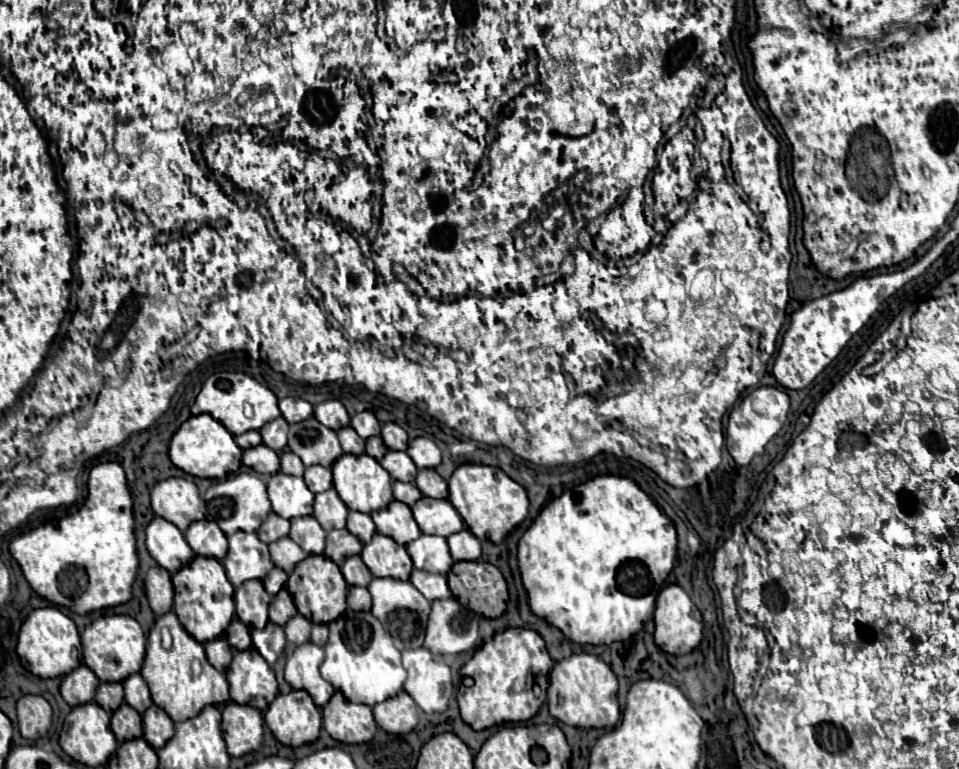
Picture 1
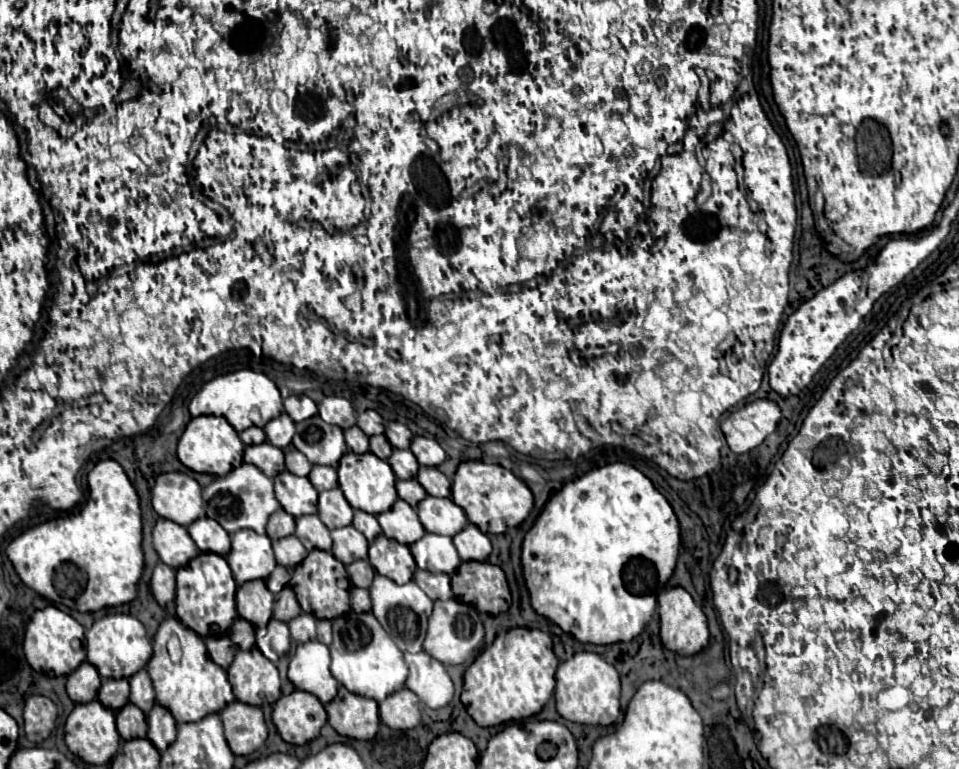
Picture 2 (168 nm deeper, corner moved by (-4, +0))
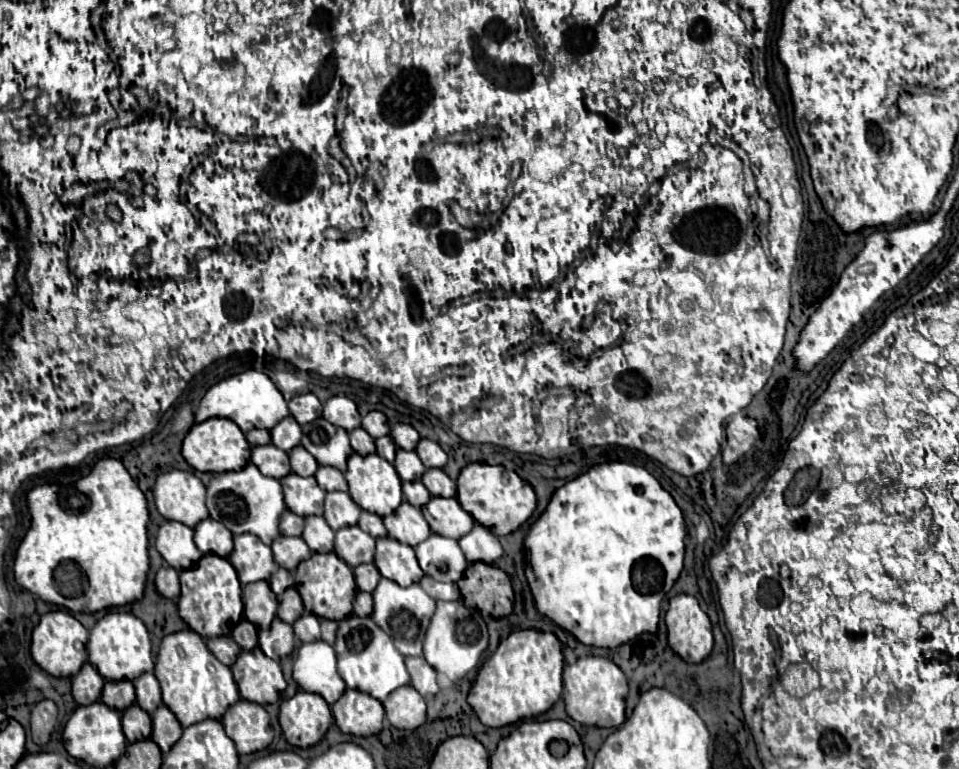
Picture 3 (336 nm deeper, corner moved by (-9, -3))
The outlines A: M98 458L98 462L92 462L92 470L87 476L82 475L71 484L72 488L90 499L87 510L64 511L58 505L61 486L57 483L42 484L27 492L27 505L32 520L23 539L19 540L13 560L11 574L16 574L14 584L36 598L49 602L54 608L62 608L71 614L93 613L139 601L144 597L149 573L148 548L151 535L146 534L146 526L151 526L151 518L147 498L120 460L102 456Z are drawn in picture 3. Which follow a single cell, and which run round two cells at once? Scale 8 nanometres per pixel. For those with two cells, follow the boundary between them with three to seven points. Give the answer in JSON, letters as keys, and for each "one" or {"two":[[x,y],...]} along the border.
{"A":"one"}

